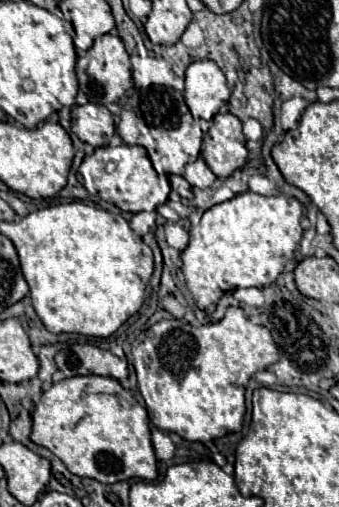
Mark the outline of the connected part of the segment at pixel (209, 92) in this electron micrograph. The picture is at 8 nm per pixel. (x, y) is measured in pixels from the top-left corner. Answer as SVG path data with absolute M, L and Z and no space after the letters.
M210 59L194 61L186 69L184 99L194 119L210 121L224 103L228 103L230 89L224 73Z

